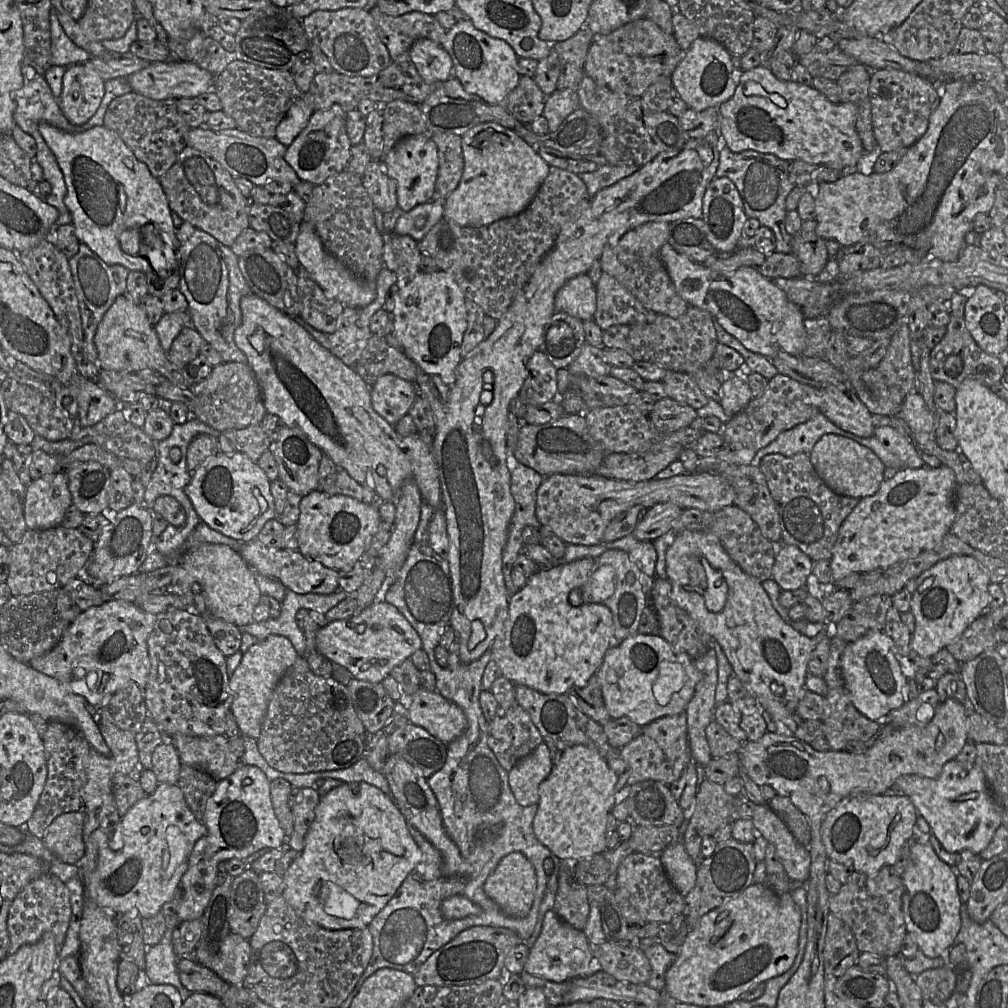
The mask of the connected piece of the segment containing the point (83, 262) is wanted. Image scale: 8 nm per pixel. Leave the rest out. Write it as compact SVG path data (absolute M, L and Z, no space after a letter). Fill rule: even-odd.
M80 243L78 252L69 259L78 306L84 332L82 355L91 363L99 365L94 337L99 323L115 299L127 292L129 270L122 265L108 265L86 244Z

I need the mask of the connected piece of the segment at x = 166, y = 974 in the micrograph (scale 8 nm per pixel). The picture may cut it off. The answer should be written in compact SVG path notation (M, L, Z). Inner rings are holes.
M176 914L165 916L165 919L167 928L162 940L152 947L147 947L145 972L149 983L172 985L180 992L185 1001L191 993L180 981L177 970L179 957L174 952L172 942L173 930L180 921Z

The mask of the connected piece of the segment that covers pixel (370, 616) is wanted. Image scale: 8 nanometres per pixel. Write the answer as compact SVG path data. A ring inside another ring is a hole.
M373 602L352 617L329 622L316 635L316 648L329 661L345 667L353 678L381 683L392 669L422 648L420 636L393 605Z

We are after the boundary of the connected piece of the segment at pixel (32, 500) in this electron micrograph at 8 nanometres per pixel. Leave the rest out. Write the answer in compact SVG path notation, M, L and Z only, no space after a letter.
M65 471L32 480L26 487L23 504L27 529L44 530L60 525L72 504Z

